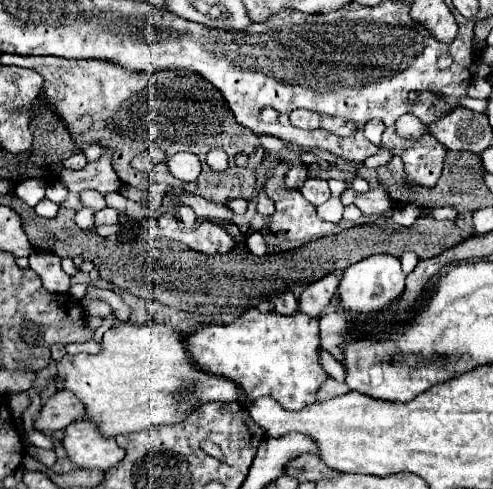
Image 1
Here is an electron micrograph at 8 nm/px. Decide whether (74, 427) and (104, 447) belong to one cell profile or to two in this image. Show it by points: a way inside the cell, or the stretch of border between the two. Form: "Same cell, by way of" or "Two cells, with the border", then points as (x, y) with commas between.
Same cell, by way of (91, 433)

